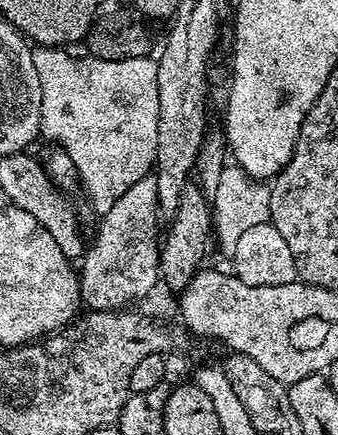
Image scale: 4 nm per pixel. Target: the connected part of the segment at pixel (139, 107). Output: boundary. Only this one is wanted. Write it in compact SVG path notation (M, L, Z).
M40 45L34 46L32 52L35 73L39 73L39 89L41 90L41 135L44 138L49 138L48 142L50 144L64 149L67 157L71 157L71 161L77 170L80 186L83 191L85 187L90 201L93 202L94 209L97 210L96 214L98 216L105 215L107 209L111 209L111 205L115 205L115 201L119 201L119 197L123 197L123 193L127 193L127 189L131 189L131 185L135 185L135 181L139 181L143 176L154 170L157 162L157 142L159 141L159 73L157 72L157 59L146 56L131 56L123 60L99 60L92 57L76 59L75 56L68 55L68 50L60 47L42 47Z

